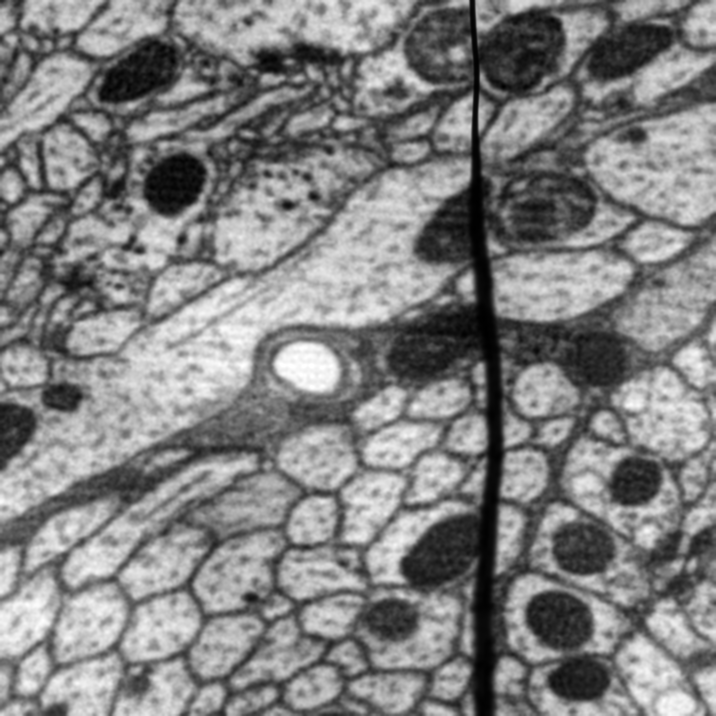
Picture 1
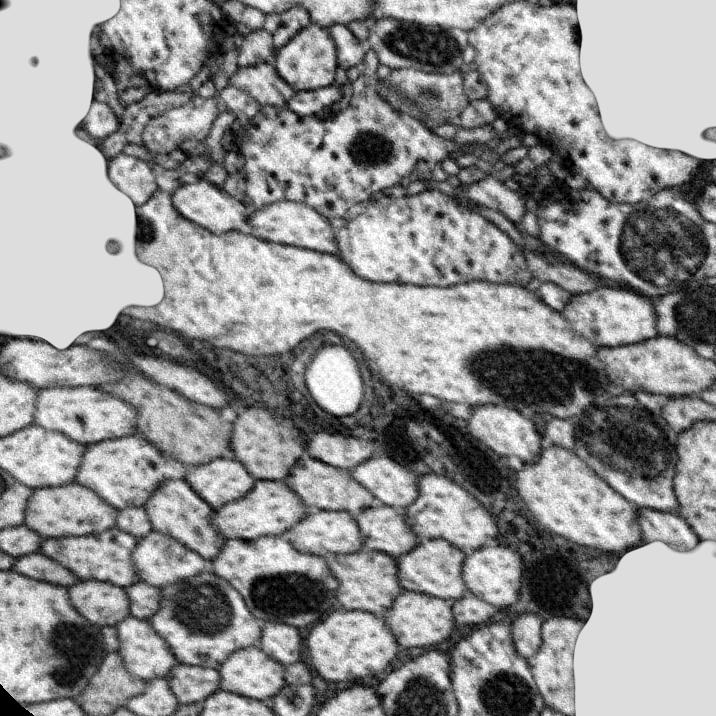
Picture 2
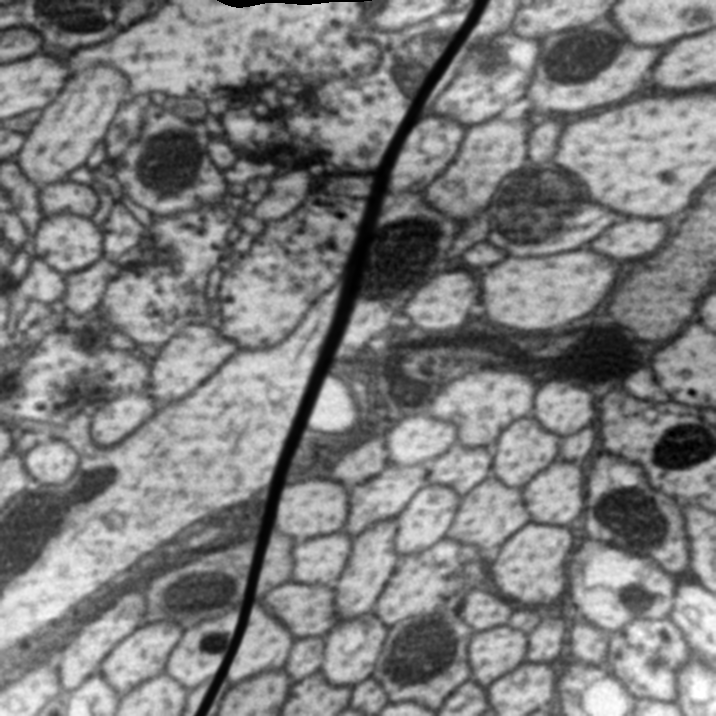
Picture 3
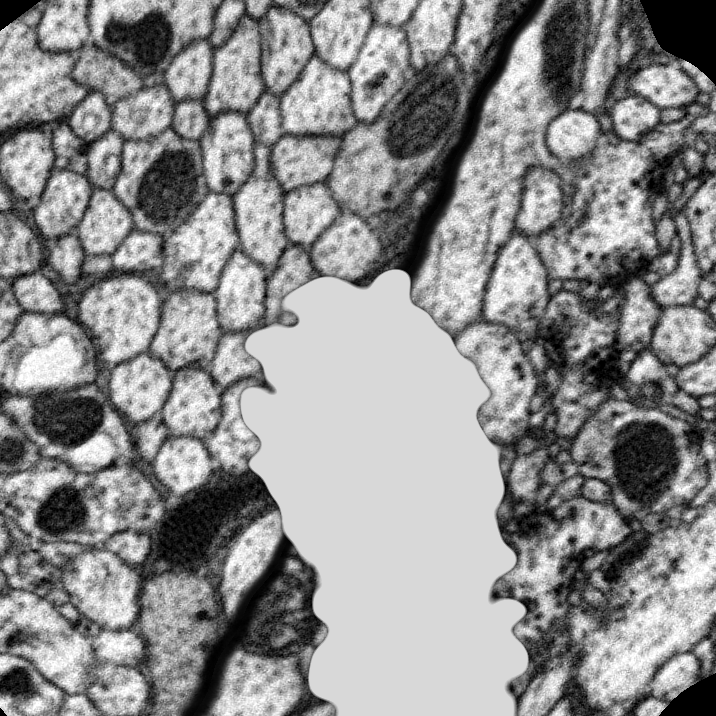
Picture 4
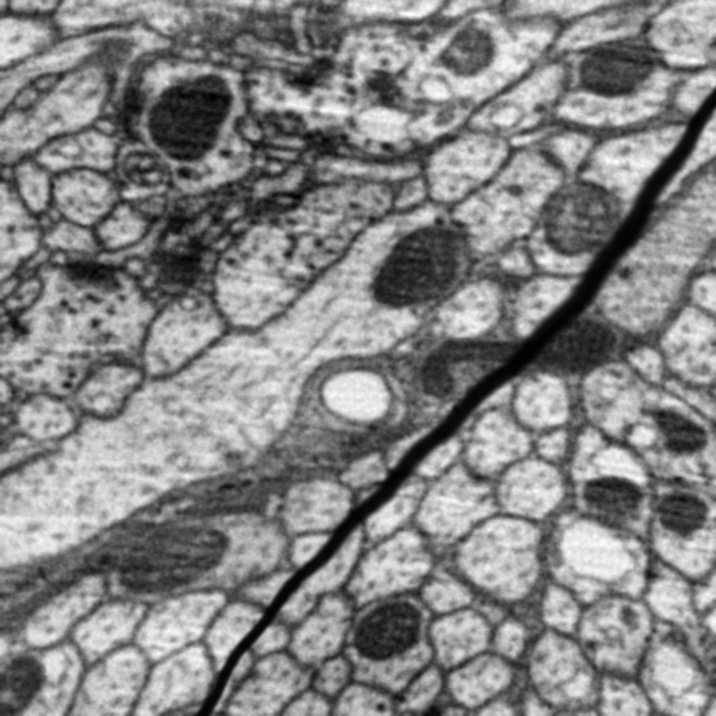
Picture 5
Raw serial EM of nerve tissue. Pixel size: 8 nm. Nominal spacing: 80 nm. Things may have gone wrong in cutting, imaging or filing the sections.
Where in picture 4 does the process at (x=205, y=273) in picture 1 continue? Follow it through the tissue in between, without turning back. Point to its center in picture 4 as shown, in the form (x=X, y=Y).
(x=516, y=296)

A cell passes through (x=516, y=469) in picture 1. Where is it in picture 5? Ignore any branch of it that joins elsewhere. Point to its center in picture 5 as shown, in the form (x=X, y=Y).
(x=530, y=489)

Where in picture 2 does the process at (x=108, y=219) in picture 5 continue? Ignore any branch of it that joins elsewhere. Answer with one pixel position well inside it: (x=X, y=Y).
(x=261, y=83)

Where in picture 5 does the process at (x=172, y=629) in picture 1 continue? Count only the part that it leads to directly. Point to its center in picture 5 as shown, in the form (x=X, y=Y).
(x=186, y=678)

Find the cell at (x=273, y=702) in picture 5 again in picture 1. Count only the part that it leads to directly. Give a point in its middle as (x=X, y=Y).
(x=283, y=650)

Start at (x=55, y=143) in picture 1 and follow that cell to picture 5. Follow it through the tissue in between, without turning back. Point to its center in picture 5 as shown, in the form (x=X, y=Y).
(x=82, y=196)

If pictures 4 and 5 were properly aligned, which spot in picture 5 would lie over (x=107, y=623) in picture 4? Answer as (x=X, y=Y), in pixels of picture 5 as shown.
(x=710, y=327)

